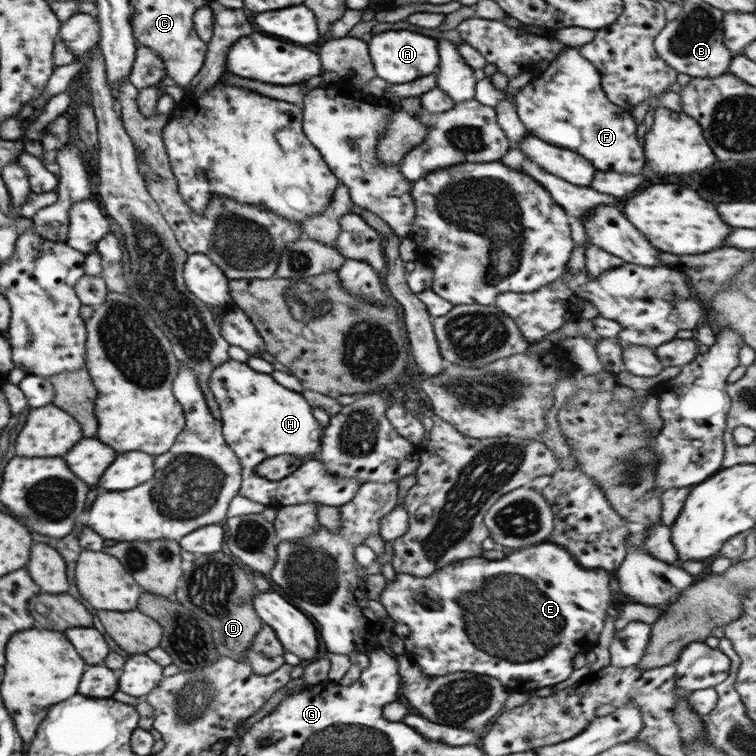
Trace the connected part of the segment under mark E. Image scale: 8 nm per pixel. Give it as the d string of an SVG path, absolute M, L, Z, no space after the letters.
M549 541L542 542L528 548L518 549L506 556L504 560L491 560L485 557L471 557L457 560L427 577L419 577L406 573L397 573L395 579L388 581L384 590L380 593L379 602L387 610L387 616L394 621L393 636L404 643L403 654L420 666L420 670L429 679L447 674L460 674L472 672L477 675L491 676L499 682L510 693L523 693L531 695L536 690L545 687L554 687L564 682L574 672L574 658L578 654L585 655L594 649L598 642L600 633L606 621L606 613L611 612L611 600L614 582L611 573L604 569L585 568L572 556L572 553L562 546Z

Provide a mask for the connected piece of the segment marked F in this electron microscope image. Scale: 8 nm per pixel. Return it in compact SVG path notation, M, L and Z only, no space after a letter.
M567 47L556 60L544 66L540 75L536 75L518 92L513 103L518 116L529 130L529 134L547 144L570 150L592 163L596 171L612 171L618 174L636 176L645 172L644 149L636 137L636 121L626 108L614 104L604 92L600 83L600 72L580 53L578 47Z

